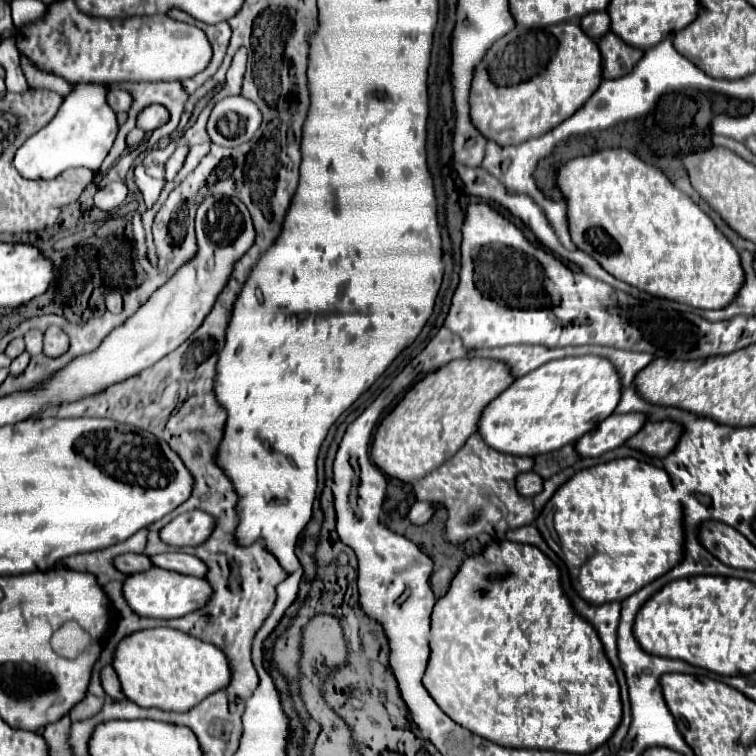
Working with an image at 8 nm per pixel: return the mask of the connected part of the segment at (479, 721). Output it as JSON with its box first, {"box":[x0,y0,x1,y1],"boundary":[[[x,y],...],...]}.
{"box":[422,540,622,754],"boundary":[[[496,540],[490,546],[486,546],[482,554],[466,558],[458,568],[450,590],[436,600],[430,616],[430,660],[428,660],[422,684],[446,716],[450,716],[456,724],[470,730],[472,734],[478,734],[498,746],[588,754],[588,752],[594,752],[598,746],[602,746],[616,732],[622,720],[620,686],[616,682],[614,670],[606,660],[606,654],[596,630],[574,612],[574,608],[570,606],[570,600],[564,596],[560,586],[560,570],[538,548],[530,548],[530,544],[514,544],[508,540]]]}

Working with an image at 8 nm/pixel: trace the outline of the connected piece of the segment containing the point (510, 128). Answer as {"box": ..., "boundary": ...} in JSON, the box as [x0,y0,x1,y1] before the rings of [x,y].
{"box":[470,22,602,146],"boundary":[[[564,22],[564,28],[544,30],[514,28],[498,38],[474,68],[470,84],[470,120],[484,138],[494,140],[500,146],[522,144],[550,132],[562,120],[570,118],[574,110],[578,110],[596,92],[600,82],[602,58],[598,56],[598,46],[580,30],[578,24]]]}

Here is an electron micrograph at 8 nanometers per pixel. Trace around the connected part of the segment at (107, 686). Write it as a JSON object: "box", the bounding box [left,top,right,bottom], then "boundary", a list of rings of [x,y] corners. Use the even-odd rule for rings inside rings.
{"box":[100,666,124,700],"boundary":[[[104,666],[104,668],[100,670],[100,682],[102,682],[102,688],[104,688],[104,692],[106,692],[108,696],[118,698],[118,700],[124,698],[122,690],[120,690],[118,676],[116,676],[116,672],[112,670],[112,666]]]}

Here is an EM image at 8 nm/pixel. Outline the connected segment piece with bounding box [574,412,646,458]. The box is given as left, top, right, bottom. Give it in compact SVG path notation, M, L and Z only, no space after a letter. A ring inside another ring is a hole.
M612 414L594 430L586 432L582 440L574 444L580 458L598 458L600 454L622 446L628 438L632 438L646 422L646 416L638 414Z

